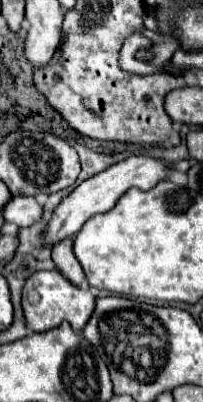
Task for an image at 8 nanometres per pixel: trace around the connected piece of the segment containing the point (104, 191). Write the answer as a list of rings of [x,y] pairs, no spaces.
[[[130,156],[110,168],[106,168],[104,172],[84,180],[82,184],[78,184],[66,198],[62,198],[62,202],[56,206],[48,226],[44,228],[44,238],[42,244],[44,246],[54,246],[64,238],[74,238],[76,232],[84,226],[84,222],[88,218],[92,218],[94,214],[102,214],[108,212],[112,206],[116,206],[116,202],[120,200],[120,196],[130,190],[130,188],[140,188],[140,190],[150,190],[154,188],[160,180],[164,180],[168,176],[170,168],[166,162],[150,158],[150,156]]]

